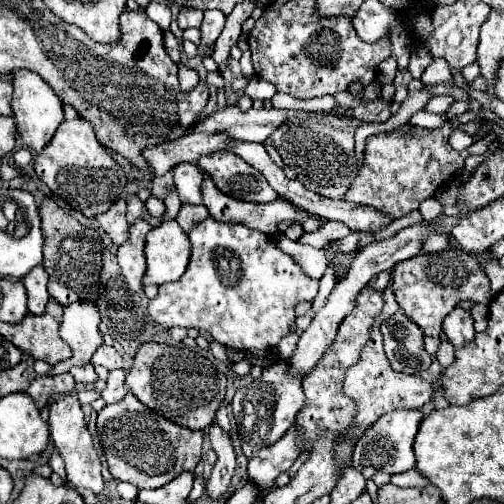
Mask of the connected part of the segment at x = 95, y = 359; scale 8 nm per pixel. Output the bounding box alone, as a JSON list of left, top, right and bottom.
[90,344,122,370]

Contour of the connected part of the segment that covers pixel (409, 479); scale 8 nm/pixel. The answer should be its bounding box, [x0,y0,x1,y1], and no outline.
[392,468,428,488]

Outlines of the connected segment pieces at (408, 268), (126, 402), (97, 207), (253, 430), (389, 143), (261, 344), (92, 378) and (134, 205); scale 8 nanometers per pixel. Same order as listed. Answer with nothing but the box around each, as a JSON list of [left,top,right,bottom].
[[392,250,492,336],[98,394,202,488],[34,118,126,218],[232,360,304,458],[344,126,494,218],[150,218,318,352],[70,364,98,384],[126,194,164,226]]

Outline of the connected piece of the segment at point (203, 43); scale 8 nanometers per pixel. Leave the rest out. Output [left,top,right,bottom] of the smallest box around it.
[198,10,226,58]

